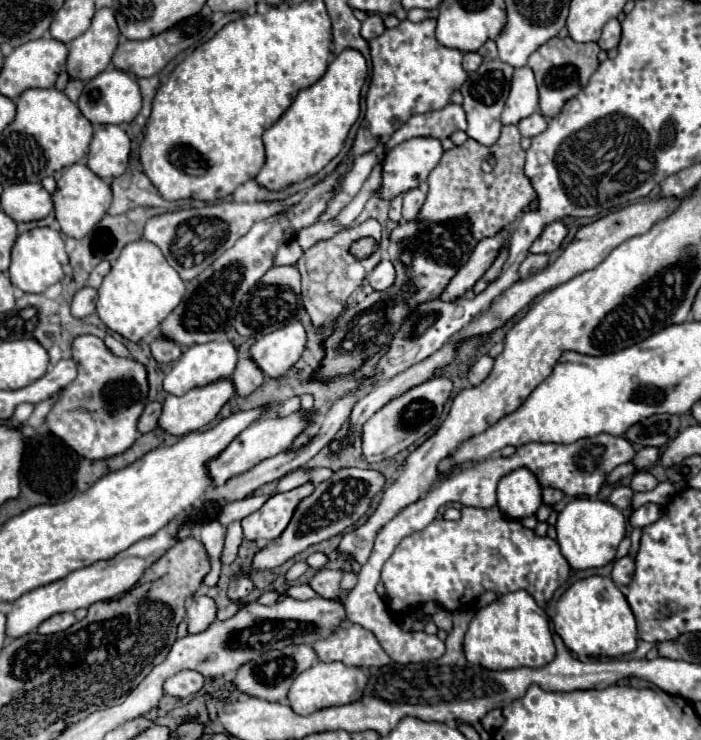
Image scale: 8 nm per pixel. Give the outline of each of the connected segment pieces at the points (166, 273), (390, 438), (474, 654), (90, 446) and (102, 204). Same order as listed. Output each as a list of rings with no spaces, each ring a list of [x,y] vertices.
[[[146,239],[128,243],[110,273],[98,289],[96,313],[102,323],[128,341],[142,341],[148,333],[160,329],[160,321],[182,301],[184,281],[168,265],[162,251]]]
[[[432,377],[412,389],[408,389],[404,395],[392,399],[388,405],[384,405],[380,411],[376,411],[366,423],[362,433],[362,453],[368,463],[378,463],[384,459],[392,459],[396,453],[408,449],[412,443],[416,443],[420,437],[424,437],[428,431],[432,431],[438,425],[438,419],[442,415],[444,403],[448,401],[452,393],[452,381],[448,377]]]
[[[514,591],[500,595],[498,601],[482,607],[472,617],[464,637],[464,653],[470,663],[492,671],[504,671],[518,667],[544,667],[554,659],[556,649],[544,609],[538,607],[526,591]]]
[[[94,335],[74,339],[72,359],[78,365],[78,377],[64,389],[64,395],[46,419],[52,433],[56,433],[56,437],[60,437],[80,457],[90,461],[124,453],[140,435],[136,423],[148,403],[146,369],[134,359],[112,355],[104,341]]]
[[[74,163],[56,181],[56,191],[52,193],[52,201],[54,201],[56,221],[60,223],[60,231],[68,237],[82,239],[106,215],[112,201],[112,191],[110,191],[110,185],[104,179],[96,177],[84,163]]]

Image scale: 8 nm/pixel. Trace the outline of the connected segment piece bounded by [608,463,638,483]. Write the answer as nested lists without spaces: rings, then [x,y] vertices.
[[[624,463],[624,465],[616,467],[616,469],[608,475],[608,483],[618,483],[620,479],[624,479],[624,477],[628,477],[628,475],[634,475],[636,471],[638,471],[636,465],[632,465],[632,463]]]

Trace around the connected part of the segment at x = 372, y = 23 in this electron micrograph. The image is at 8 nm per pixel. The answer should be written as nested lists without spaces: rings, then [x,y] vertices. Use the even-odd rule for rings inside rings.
[[[368,15],[366,21],[362,23],[360,33],[362,33],[362,37],[364,37],[366,41],[370,41],[370,39],[376,39],[378,35],[382,35],[384,29],[386,29],[386,27],[384,27],[380,15]]]

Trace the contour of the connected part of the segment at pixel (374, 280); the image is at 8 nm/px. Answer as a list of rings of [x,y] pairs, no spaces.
[[[382,259],[382,261],[376,265],[376,269],[368,275],[368,283],[370,283],[372,289],[376,289],[376,291],[384,291],[384,289],[388,289],[388,287],[394,283],[394,277],[396,277],[394,265],[392,265],[388,259]]]

